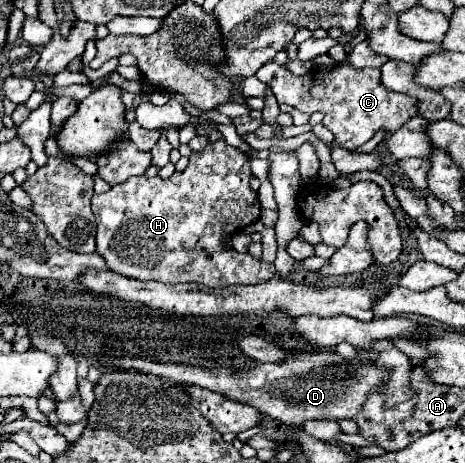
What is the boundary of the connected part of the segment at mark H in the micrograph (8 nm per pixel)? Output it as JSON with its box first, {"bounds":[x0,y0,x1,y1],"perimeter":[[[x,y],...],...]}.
{"bounds":[92,140,276,288],"perimeter":[[[224,140],[208,144],[200,152],[190,154],[190,164],[184,172],[174,172],[170,178],[132,176],[128,182],[112,186],[106,194],[92,196],[92,210],[96,216],[96,250],[108,262],[108,268],[134,278],[156,280],[162,284],[194,282],[208,288],[234,286],[234,284],[260,284],[276,276],[274,264],[226,250],[222,240],[234,232],[244,230],[260,218],[258,194],[250,188],[250,160],[238,148],[228,146]]]}

